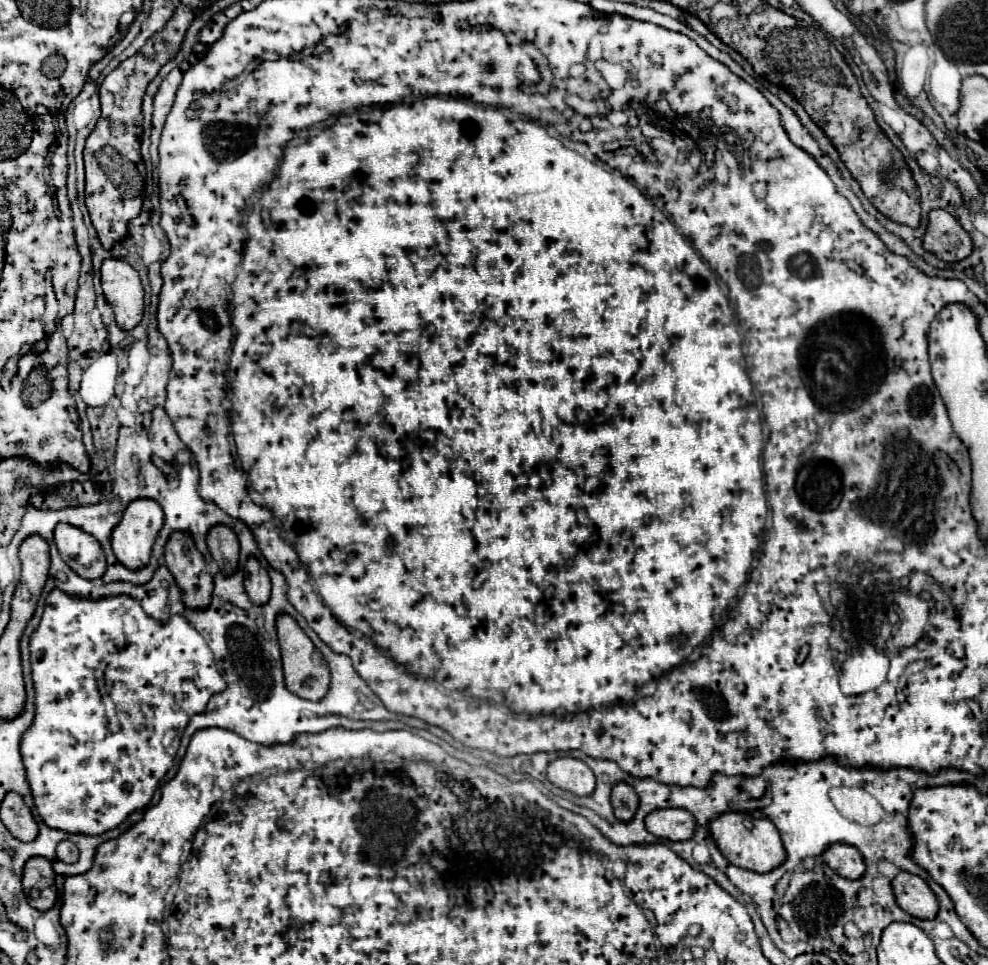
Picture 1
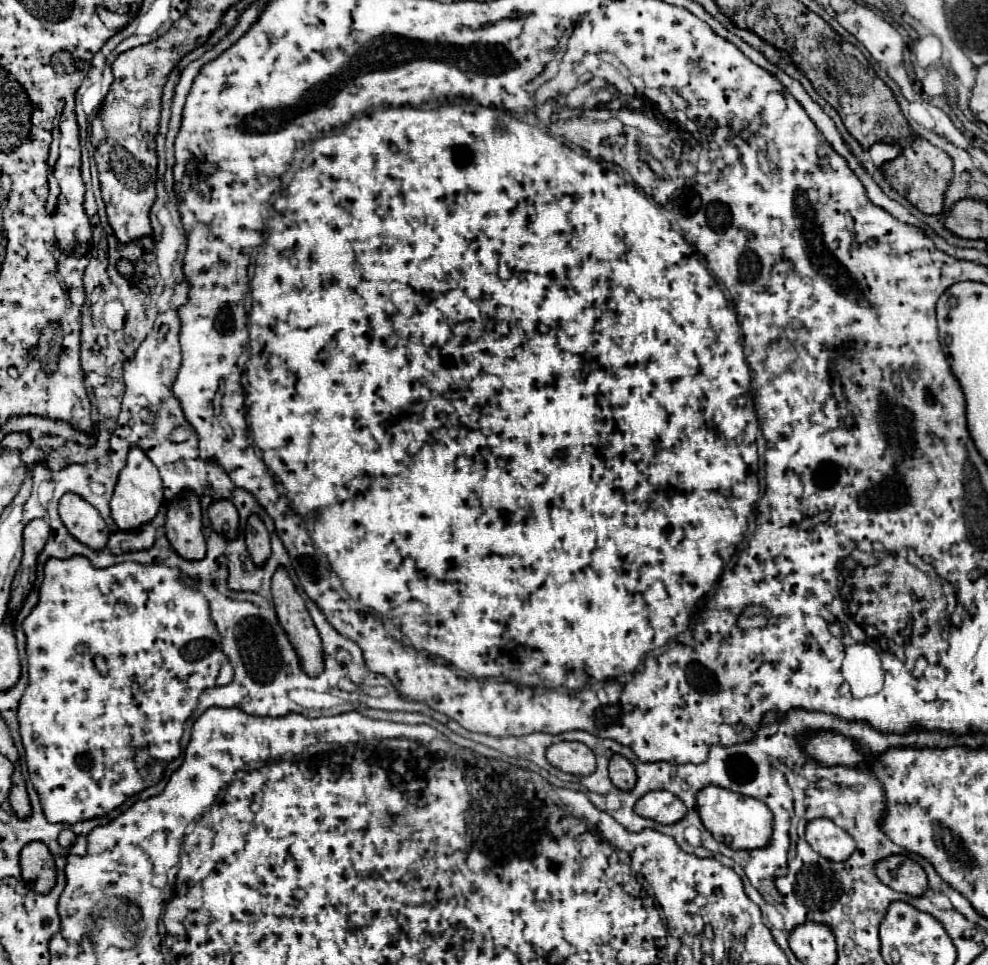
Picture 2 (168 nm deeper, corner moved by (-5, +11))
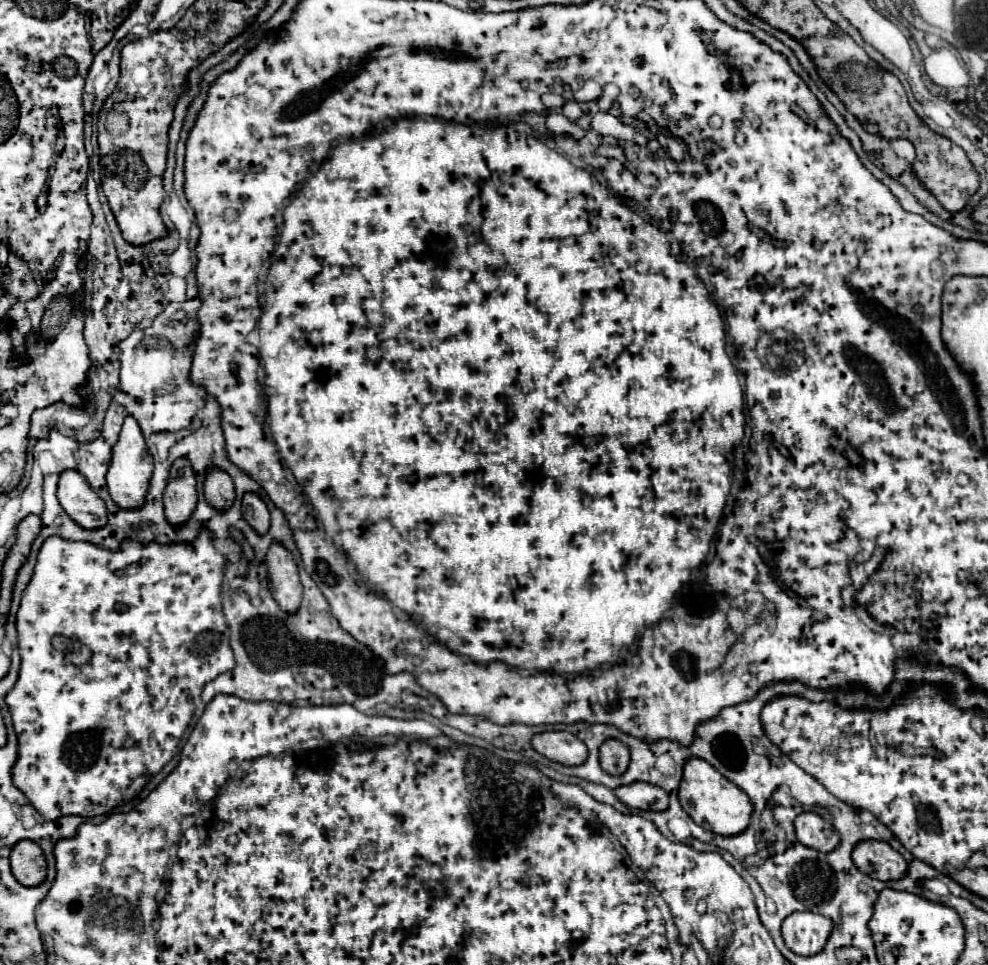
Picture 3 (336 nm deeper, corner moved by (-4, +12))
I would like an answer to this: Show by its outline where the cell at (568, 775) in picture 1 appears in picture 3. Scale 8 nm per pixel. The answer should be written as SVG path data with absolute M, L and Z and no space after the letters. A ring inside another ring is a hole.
M569 732L537 734L533 736L533 748L541 756L565 766L581 766L589 756L589 750L585 748L585 744Z

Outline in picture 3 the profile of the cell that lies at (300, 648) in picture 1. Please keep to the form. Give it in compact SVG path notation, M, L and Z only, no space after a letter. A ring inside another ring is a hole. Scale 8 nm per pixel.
M273 544L267 552L267 566L269 566L269 590L283 612L295 614L301 606L303 586L299 582L297 564L293 556L281 546Z

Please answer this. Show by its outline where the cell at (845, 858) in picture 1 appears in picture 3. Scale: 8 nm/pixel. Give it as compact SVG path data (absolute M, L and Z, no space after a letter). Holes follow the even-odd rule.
M815 812L799 814L795 818L795 832L797 840L803 846L819 852L833 852L841 842L839 832L833 828L833 824Z

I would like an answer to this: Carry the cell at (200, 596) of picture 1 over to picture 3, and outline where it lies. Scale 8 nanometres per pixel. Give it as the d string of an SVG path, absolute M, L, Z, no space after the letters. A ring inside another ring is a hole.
M179 458L171 466L169 484L163 494L165 518L173 526L183 526L195 512L197 506L197 490L195 490L195 474L187 458Z

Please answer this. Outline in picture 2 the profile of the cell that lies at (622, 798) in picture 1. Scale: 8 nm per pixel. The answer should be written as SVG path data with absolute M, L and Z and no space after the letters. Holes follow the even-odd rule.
M614 755L610 757L610 779L612 783L622 789L622 791L630 791L636 785L636 773L634 773L634 765L622 757L622 755Z

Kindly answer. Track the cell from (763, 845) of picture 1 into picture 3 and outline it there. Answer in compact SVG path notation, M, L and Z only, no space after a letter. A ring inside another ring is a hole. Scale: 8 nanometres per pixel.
M691 758L683 768L679 802L695 824L699 824L705 830L711 830L717 836L737 836L745 832L753 814L753 802L749 800L749 796L725 776L721 776L709 762L699 758Z

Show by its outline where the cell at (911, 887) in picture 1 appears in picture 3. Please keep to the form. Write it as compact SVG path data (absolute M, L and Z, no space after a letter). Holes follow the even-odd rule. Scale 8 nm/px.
M865 840L859 842L853 850L855 866L877 880L901 880L907 874L905 858L893 850L887 842Z

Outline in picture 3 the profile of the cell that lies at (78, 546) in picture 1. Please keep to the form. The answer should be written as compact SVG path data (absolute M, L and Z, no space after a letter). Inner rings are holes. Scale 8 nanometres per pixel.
M67 470L59 478L57 498L67 516L85 530L99 530L107 524L107 512L103 500L85 484L79 472Z

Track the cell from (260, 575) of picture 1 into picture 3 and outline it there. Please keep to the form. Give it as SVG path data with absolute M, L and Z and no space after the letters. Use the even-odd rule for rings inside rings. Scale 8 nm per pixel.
M249 494L243 498L243 516L257 534L269 532L269 510L257 494Z

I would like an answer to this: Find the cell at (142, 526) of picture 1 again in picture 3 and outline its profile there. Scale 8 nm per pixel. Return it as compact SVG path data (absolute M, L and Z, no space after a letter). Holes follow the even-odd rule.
M129 416L129 418L125 418L123 430L119 434L115 448L113 448L113 458L111 458L109 472L107 472L107 490L113 498L113 502L121 510L137 510L145 504L151 476L153 476L153 458L145 446L145 440L143 440L137 420Z

